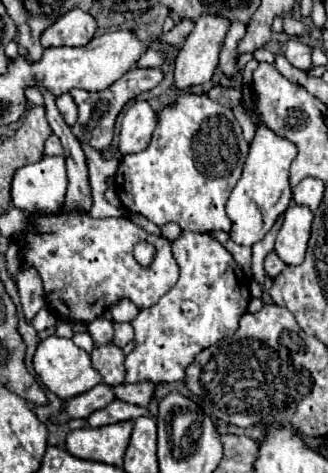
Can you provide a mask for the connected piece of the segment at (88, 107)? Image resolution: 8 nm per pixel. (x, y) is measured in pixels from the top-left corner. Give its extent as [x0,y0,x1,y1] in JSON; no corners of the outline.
[71,68,163,150]

